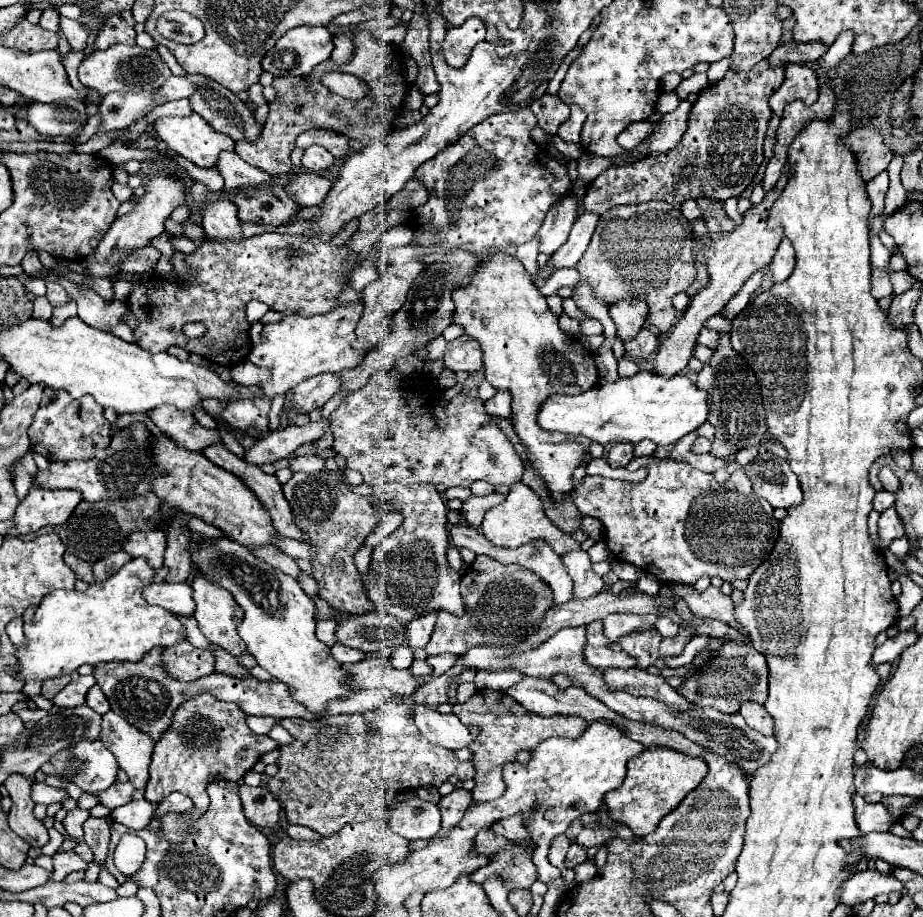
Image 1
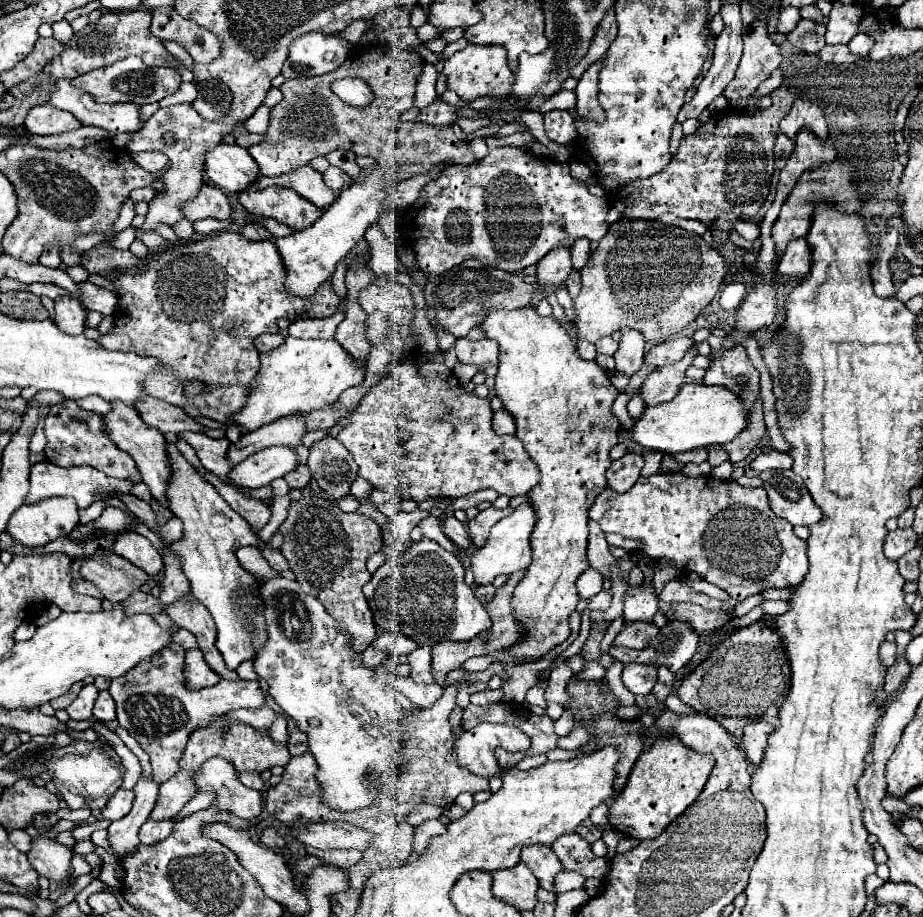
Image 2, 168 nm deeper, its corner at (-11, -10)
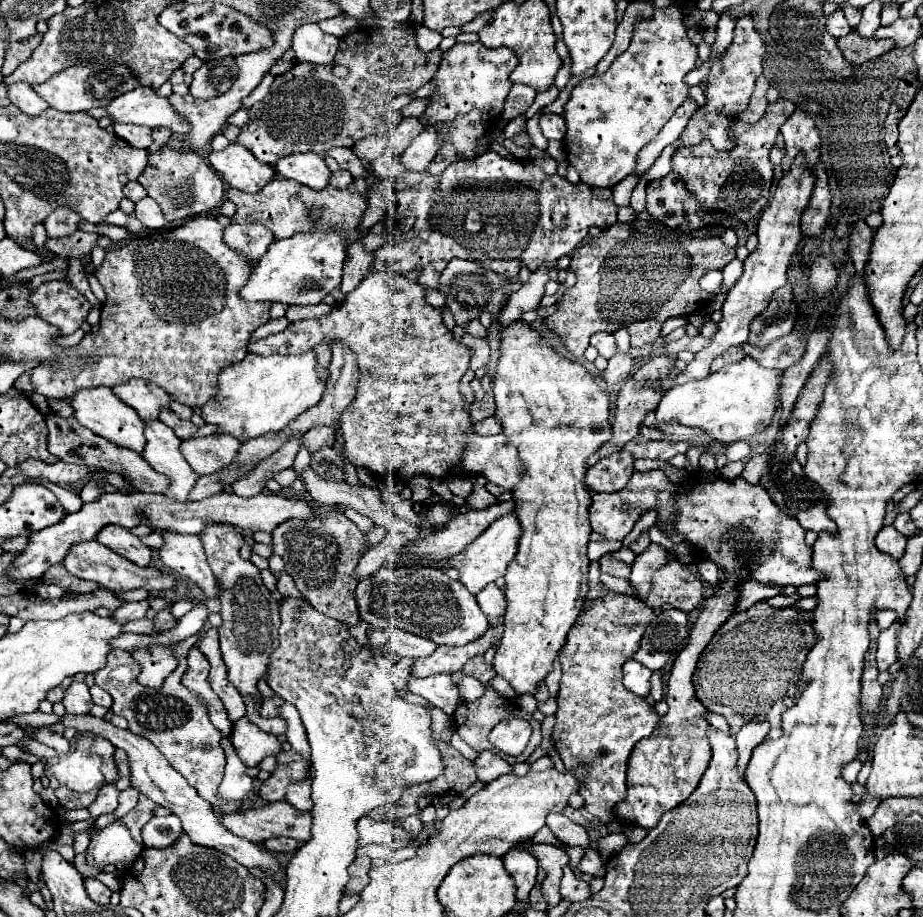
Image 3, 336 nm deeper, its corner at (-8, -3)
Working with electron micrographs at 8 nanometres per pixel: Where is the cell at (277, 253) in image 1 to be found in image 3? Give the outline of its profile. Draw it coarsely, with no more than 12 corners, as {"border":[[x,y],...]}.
{"border":[[214,216],[108,250],[88,370],[34,392],[144,378],[202,406],[270,304]]}

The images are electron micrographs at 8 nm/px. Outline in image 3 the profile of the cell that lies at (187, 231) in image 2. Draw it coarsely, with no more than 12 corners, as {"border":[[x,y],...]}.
{"border":[[148,196],[134,212],[148,230],[166,226],[160,206]]}

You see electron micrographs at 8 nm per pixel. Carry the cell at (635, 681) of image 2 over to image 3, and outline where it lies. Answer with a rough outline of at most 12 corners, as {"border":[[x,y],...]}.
{"border":[[636,660],[624,664],[624,686],[648,696],[652,670]]}

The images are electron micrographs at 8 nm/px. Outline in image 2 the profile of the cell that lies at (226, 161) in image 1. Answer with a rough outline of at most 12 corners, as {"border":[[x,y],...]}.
{"border":[[279,185],[241,192],[247,211],[297,231],[323,215],[313,203]]}

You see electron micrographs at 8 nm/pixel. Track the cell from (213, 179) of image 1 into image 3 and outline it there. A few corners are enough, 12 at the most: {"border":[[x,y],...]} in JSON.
{"border":[[318,154],[276,162],[278,178],[312,190],[328,186],[330,170]]}

